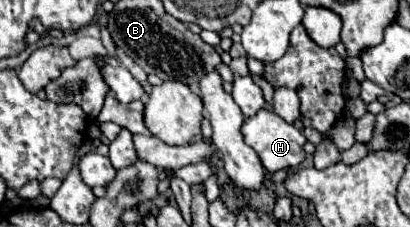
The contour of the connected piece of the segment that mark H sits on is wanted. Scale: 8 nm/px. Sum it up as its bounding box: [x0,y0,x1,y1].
[241,108,307,172]

